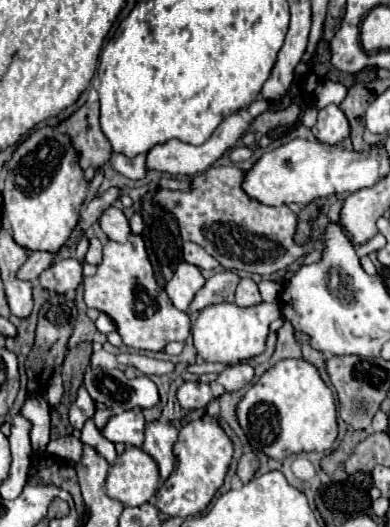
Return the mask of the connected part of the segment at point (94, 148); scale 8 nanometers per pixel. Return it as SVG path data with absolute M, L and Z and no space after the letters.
M86 102L66 120L66 132L72 138L74 146L80 150L80 166L84 170L100 168L104 162L108 162L112 154L108 138L104 136L104 132L100 132L98 118L100 118L100 104Z

